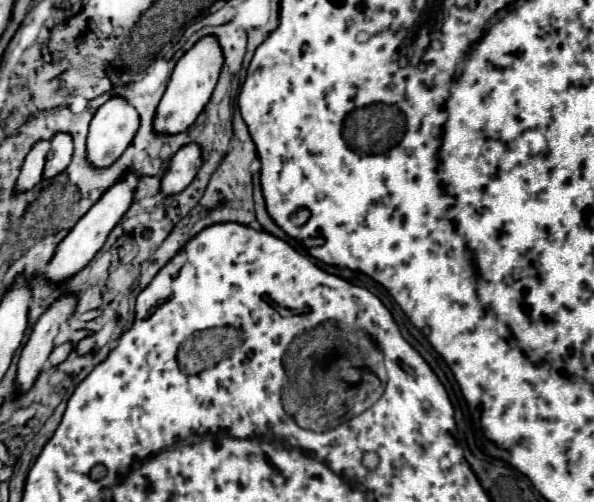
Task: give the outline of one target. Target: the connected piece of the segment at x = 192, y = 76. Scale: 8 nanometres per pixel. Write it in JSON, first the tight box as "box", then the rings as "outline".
{"box":[154,35,222,135],"outline":[[[206,35],[200,41],[196,41],[178,59],[174,73],[172,73],[172,79],[166,87],[166,93],[156,109],[156,119],[154,119],[156,131],[168,133],[168,135],[176,135],[176,133],[186,131],[196,121],[196,117],[206,107],[206,103],[210,101],[210,95],[216,87],[220,71],[222,71],[222,47],[218,45],[218,41],[214,41],[214,37]]]}

